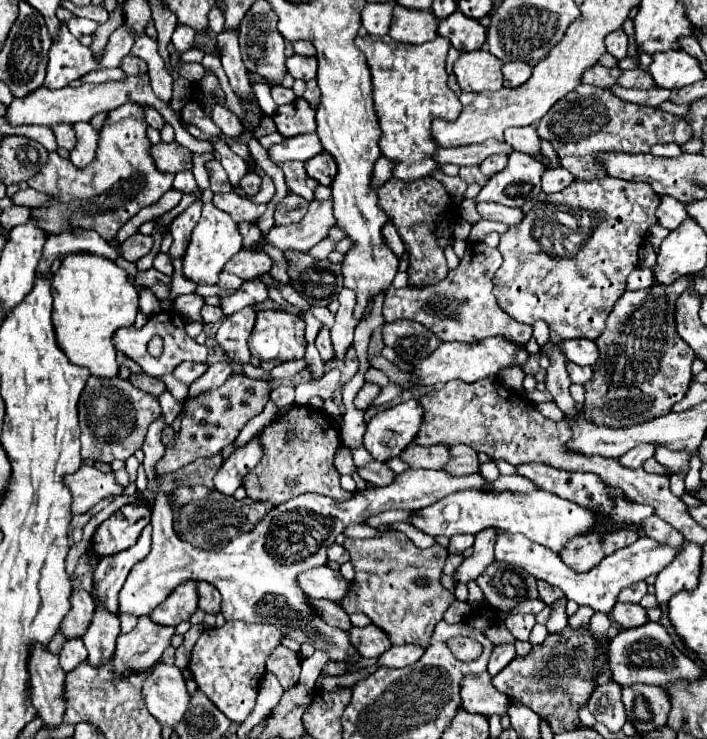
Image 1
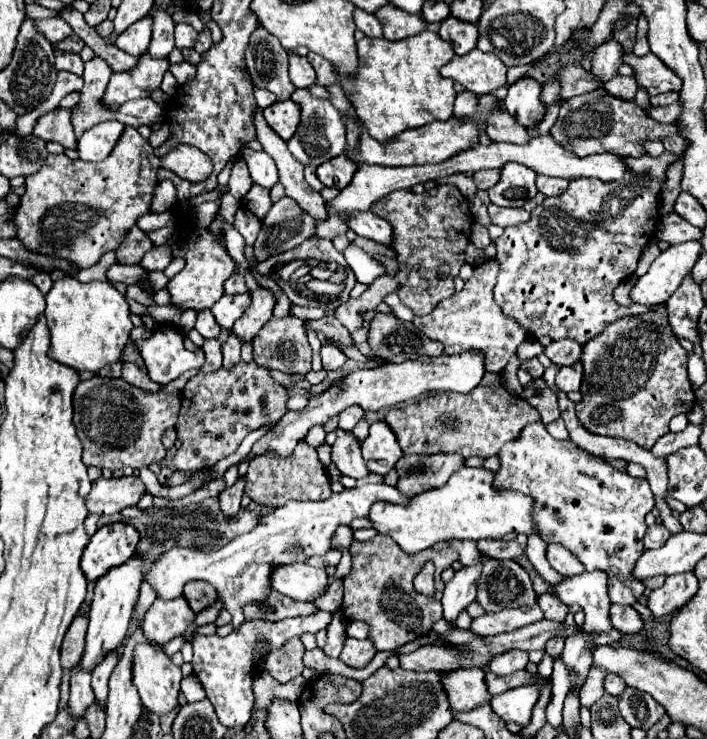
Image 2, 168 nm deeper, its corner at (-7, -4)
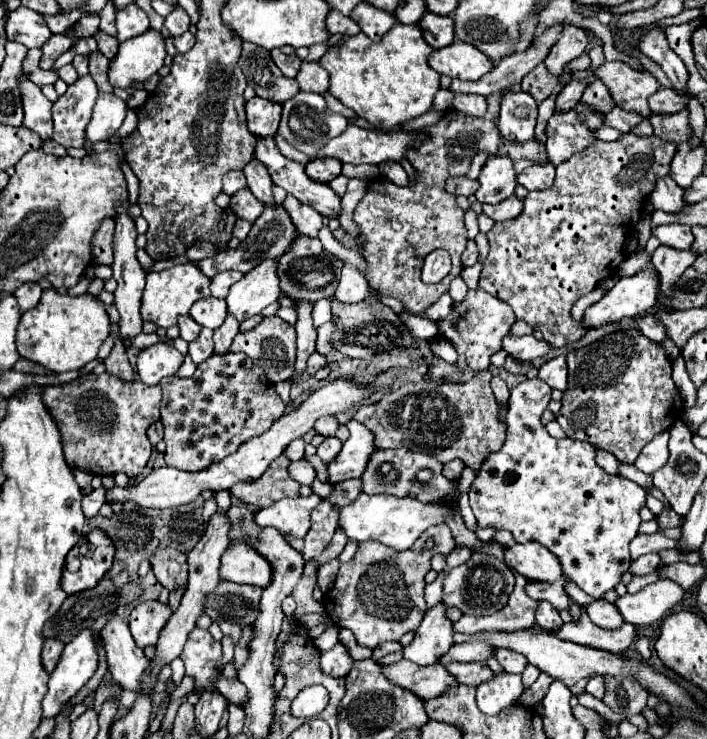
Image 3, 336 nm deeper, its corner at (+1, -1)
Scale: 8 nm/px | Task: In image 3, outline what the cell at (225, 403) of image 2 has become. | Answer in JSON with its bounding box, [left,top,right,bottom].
[160,354,284,470]

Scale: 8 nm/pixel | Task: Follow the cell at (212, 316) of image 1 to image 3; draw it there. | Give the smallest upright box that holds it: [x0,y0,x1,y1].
[178,314,200,342]

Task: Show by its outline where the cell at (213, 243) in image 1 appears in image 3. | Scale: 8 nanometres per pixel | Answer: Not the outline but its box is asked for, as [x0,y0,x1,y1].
[142,262,210,328]

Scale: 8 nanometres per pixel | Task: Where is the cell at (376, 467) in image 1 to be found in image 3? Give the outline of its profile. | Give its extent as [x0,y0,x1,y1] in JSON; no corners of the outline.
[318,436,342,464]

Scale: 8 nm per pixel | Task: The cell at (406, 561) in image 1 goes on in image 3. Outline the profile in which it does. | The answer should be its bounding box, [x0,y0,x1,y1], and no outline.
[324,526,456,648]

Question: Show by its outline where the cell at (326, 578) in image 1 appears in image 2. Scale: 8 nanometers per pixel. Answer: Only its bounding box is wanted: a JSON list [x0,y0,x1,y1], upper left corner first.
[270,563,328,601]

